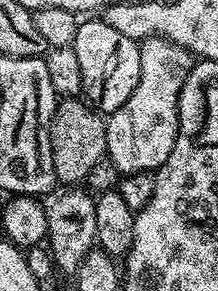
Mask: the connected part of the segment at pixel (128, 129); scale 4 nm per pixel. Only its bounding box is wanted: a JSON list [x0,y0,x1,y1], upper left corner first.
[106,38,193,176]

